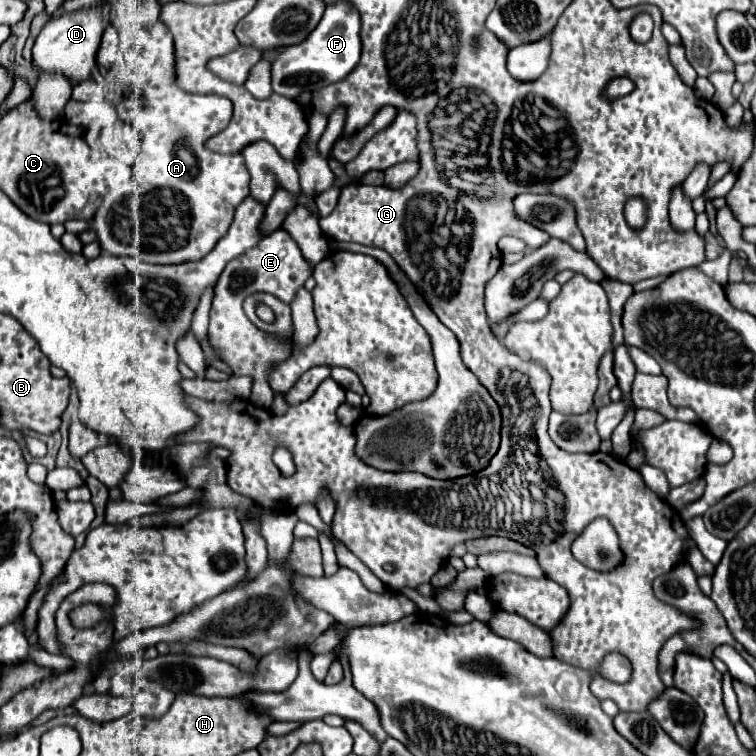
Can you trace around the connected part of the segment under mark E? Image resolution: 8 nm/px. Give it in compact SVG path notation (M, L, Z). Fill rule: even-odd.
M275 230L269 236L263 236L251 252L243 252L243 256L237 256L227 264L227 268L221 272L219 282L215 284L215 296L211 306L211 322L209 322L209 336L211 342L221 350L223 360L233 368L235 376L251 376L253 388L251 388L251 404L259 404L259 408L271 408L273 404L273 390L267 384L267 366L281 362L285 358L285 348L275 342L271 336L267 336L263 330L251 324L251 320L243 312L243 302L247 296L255 292L267 292L275 298L291 304L297 290L305 284L305 280L311 276L311 268L307 260L303 258L297 242L283 230Z

